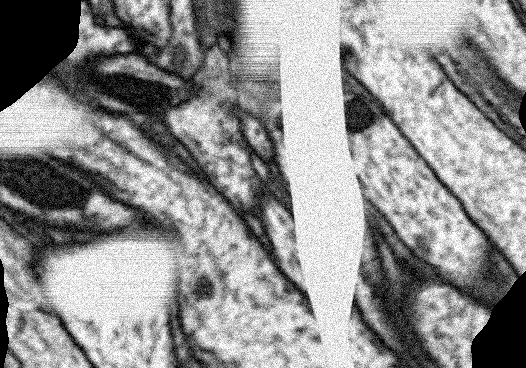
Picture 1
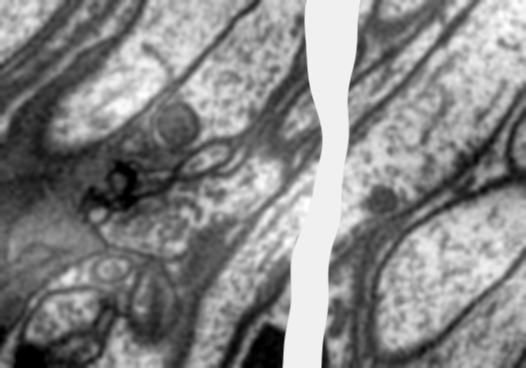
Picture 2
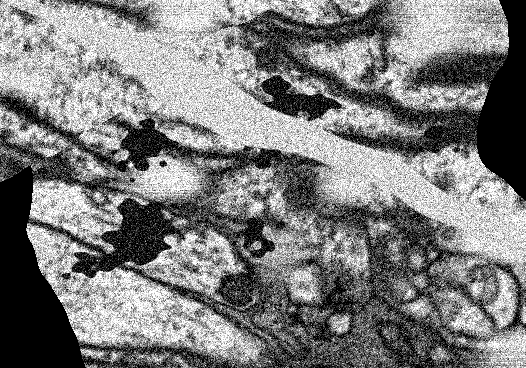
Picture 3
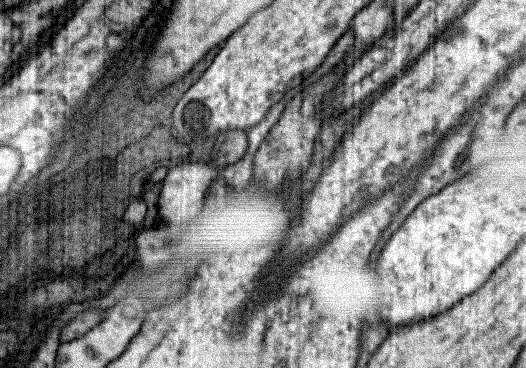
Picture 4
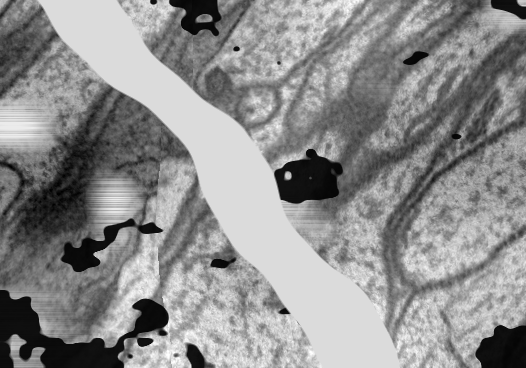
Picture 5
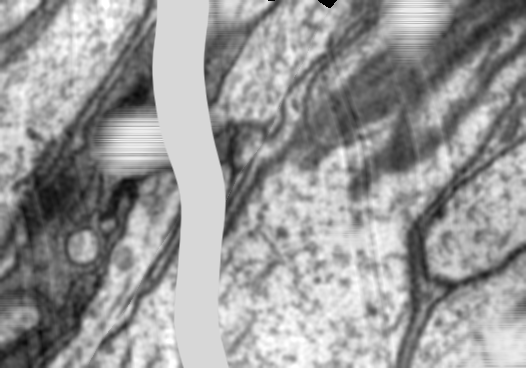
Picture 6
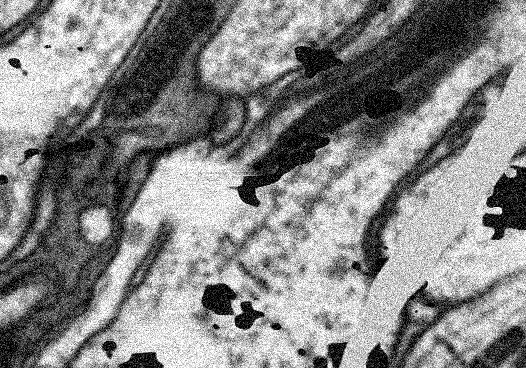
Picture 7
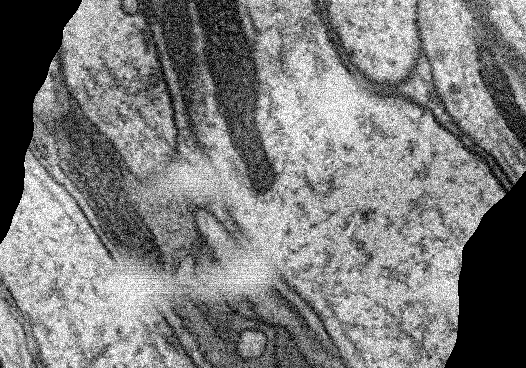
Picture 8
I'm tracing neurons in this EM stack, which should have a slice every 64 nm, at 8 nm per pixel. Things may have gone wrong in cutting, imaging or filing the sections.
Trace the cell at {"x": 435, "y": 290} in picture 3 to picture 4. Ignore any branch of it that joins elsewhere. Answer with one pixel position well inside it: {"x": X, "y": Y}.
{"x": 83, "y": 322}

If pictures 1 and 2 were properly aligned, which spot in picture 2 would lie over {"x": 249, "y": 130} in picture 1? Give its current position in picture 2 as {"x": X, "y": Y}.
{"x": 187, "y": 177}

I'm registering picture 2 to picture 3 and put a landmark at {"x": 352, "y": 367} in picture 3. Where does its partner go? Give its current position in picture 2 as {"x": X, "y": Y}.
{"x": 51, "y": 210}

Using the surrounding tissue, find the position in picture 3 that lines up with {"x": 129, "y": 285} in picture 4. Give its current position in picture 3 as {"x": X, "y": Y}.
{"x": 412, "y": 288}

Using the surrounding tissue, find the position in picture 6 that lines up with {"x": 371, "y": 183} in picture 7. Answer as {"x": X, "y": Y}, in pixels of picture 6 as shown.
{"x": 428, "y": 177}

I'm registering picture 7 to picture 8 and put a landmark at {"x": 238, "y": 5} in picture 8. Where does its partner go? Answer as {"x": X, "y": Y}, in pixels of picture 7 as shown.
{"x": 405, "y": 84}

